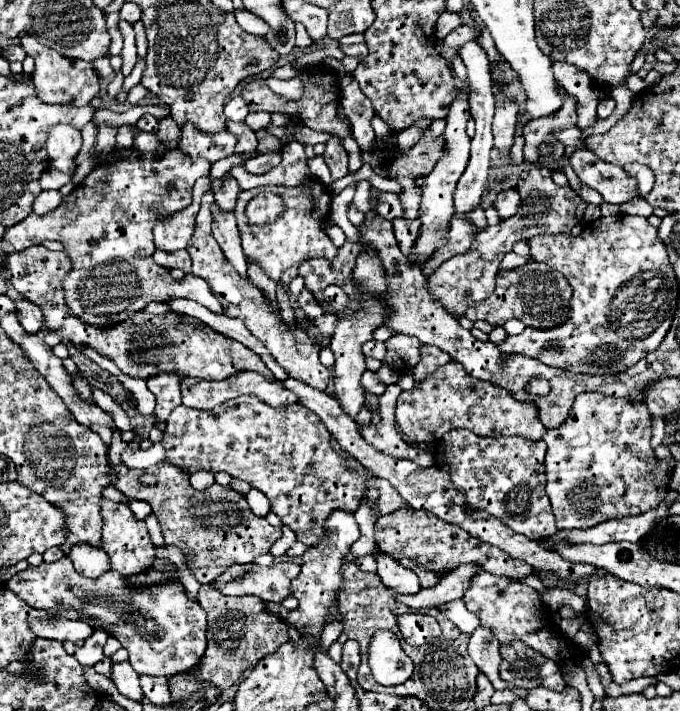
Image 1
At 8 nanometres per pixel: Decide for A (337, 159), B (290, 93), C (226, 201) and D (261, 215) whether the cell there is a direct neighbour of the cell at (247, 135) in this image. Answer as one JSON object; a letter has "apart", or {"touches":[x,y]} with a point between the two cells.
{"A":"apart","B":"apart","C":"apart","D":"apart"}

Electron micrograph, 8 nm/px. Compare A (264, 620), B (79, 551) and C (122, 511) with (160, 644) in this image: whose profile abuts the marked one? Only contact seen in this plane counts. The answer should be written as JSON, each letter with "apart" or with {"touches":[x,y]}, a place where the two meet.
{"A":{"touches":[205,630]},"B":{"touches":[81,573]},"C":{"touches":[118,572]}}

